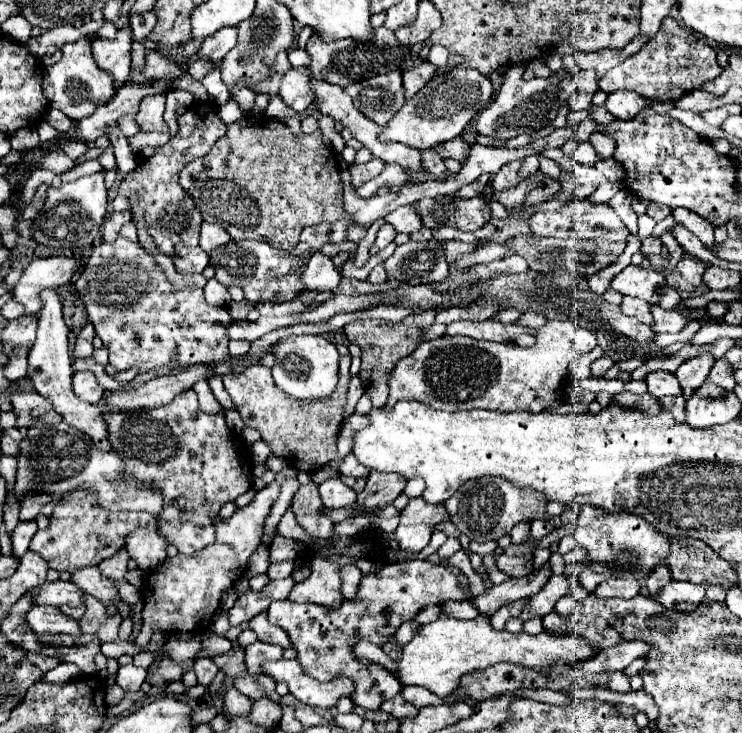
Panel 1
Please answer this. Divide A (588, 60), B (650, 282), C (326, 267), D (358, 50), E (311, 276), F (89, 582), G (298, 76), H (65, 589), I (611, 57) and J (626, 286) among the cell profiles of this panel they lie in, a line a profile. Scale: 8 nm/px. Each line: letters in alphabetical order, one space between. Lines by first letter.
A I
B J
C E
D
F
G
H

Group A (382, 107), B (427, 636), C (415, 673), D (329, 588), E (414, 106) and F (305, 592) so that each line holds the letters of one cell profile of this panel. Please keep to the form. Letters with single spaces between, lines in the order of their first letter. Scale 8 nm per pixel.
A
B C
D F
E

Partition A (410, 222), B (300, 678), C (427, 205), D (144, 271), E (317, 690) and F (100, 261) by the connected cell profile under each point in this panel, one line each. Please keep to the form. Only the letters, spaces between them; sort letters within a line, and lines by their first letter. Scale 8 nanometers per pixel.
A
B E
C
D F

